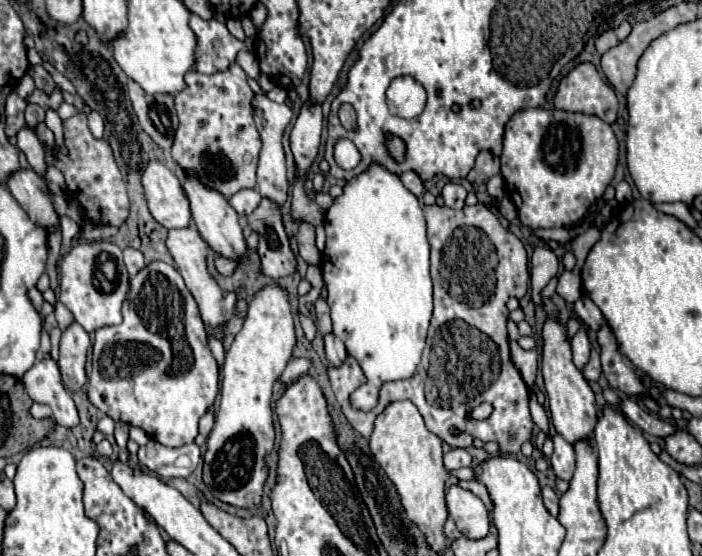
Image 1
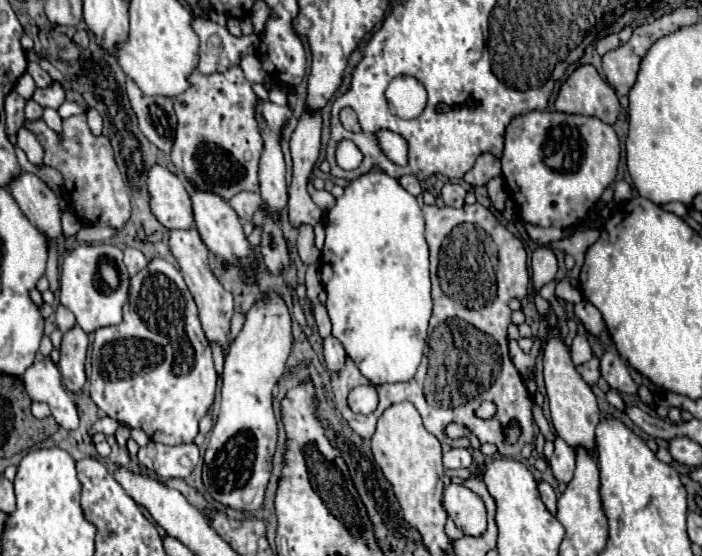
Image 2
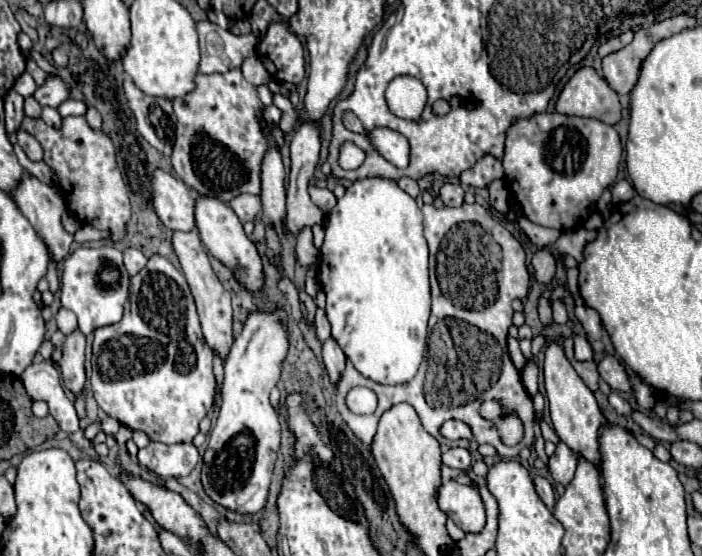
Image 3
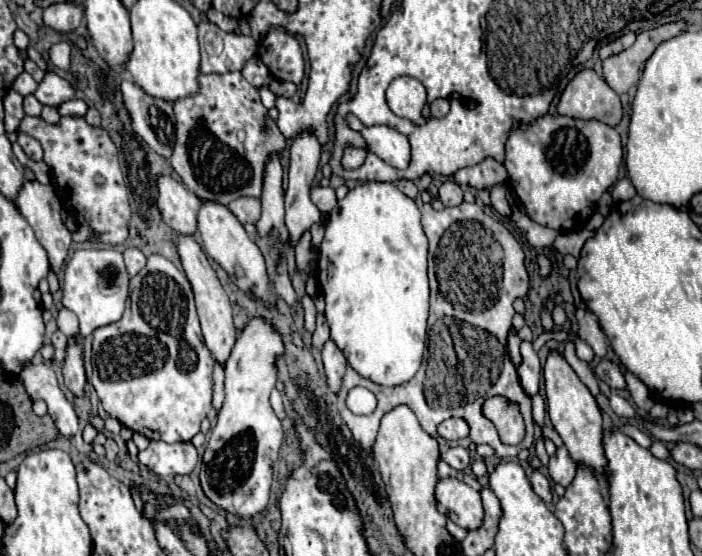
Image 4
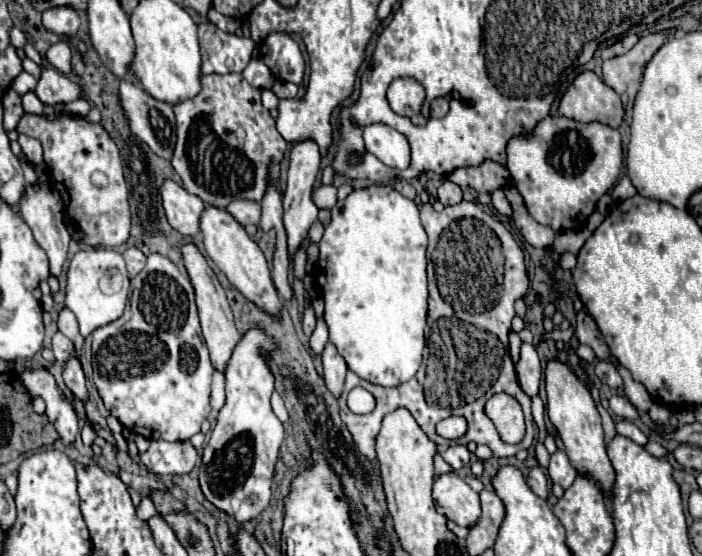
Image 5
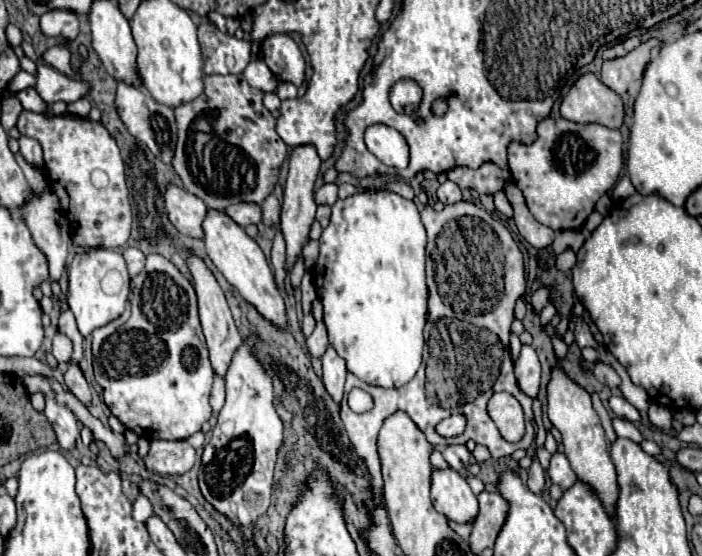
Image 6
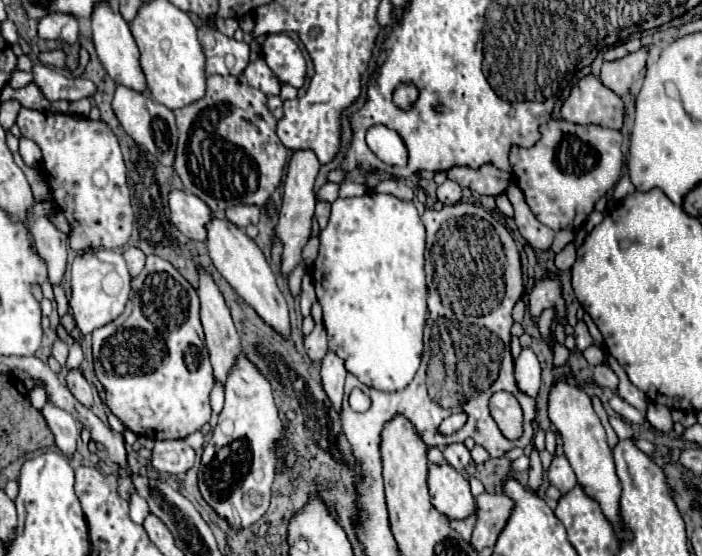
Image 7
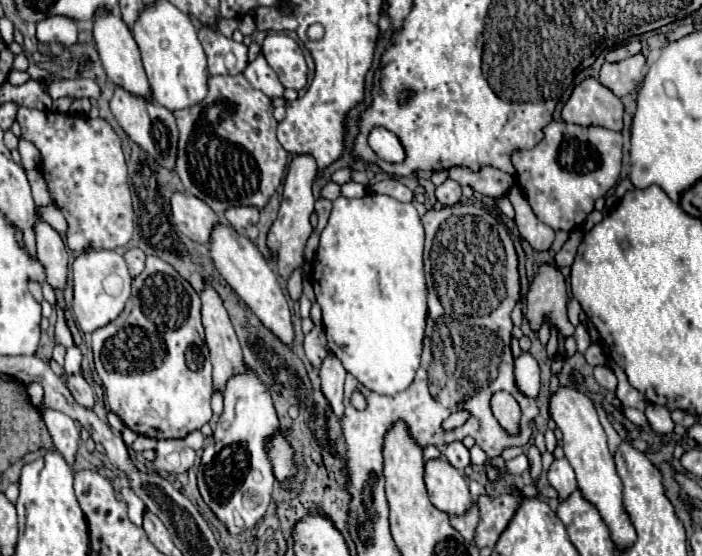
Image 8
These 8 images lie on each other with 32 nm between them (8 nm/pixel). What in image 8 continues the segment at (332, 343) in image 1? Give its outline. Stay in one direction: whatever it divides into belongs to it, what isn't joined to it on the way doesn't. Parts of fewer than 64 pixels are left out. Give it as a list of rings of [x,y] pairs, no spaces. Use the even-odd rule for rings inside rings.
[[[328,354],[320,366],[320,380],[322,380],[322,392],[328,398],[328,402],[332,404],[332,410],[338,418],[342,418],[342,414],[344,414],[344,406],[342,406],[344,378],[346,378],[344,366],[340,364],[340,360],[336,356]]]

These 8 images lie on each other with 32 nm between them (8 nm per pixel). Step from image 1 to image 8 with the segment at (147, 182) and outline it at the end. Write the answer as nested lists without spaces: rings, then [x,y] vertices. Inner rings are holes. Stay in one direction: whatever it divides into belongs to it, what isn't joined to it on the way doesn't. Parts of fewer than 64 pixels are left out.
[[[174,192],[170,206],[172,220],[182,234],[186,234],[194,242],[210,242],[210,230],[218,222],[218,216],[210,210],[208,204],[204,204],[200,198],[192,194]]]

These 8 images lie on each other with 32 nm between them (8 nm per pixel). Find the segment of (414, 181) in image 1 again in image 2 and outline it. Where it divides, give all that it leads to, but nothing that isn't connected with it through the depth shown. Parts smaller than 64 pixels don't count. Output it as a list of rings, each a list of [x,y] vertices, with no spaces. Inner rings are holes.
[[[412,174],[402,176],[402,178],[400,178],[400,184],[402,184],[410,194],[414,194],[414,196],[418,196],[418,194],[422,192],[422,188],[420,188],[420,180],[418,180],[416,176],[412,176]]]

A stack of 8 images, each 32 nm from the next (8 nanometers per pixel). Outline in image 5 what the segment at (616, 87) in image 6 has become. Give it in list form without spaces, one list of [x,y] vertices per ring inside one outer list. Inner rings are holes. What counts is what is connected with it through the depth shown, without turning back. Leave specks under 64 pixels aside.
[[[666,28],[660,32],[652,32],[642,36],[634,48],[630,48],[622,56],[614,56],[602,64],[604,82],[618,94],[624,94],[630,82],[638,82],[642,78],[646,62],[654,56],[654,52],[676,34],[676,28]]]

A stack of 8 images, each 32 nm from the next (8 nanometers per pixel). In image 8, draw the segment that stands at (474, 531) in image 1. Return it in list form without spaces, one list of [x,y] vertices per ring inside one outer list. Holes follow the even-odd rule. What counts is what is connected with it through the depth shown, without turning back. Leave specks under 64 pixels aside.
[[[446,458],[428,460],[424,478],[430,502],[438,510],[450,516],[464,516],[468,512],[468,508],[472,506],[468,480]]]

